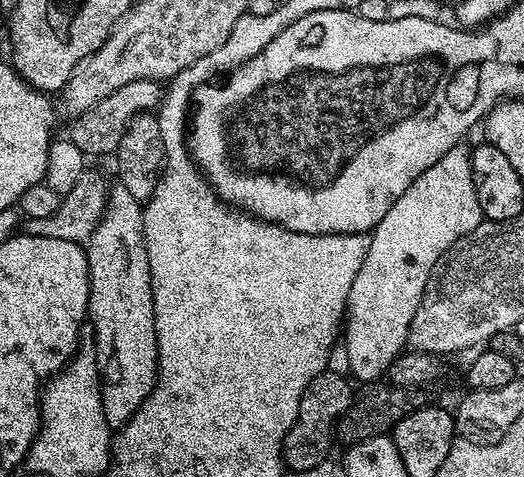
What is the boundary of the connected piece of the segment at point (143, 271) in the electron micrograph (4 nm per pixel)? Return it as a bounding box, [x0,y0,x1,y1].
[84,183,158,430]

